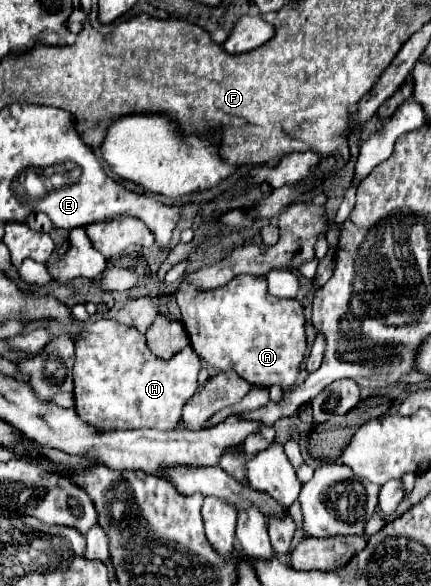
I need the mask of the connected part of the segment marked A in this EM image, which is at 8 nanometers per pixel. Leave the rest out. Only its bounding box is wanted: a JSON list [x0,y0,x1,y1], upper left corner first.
[177,274,307,390]

